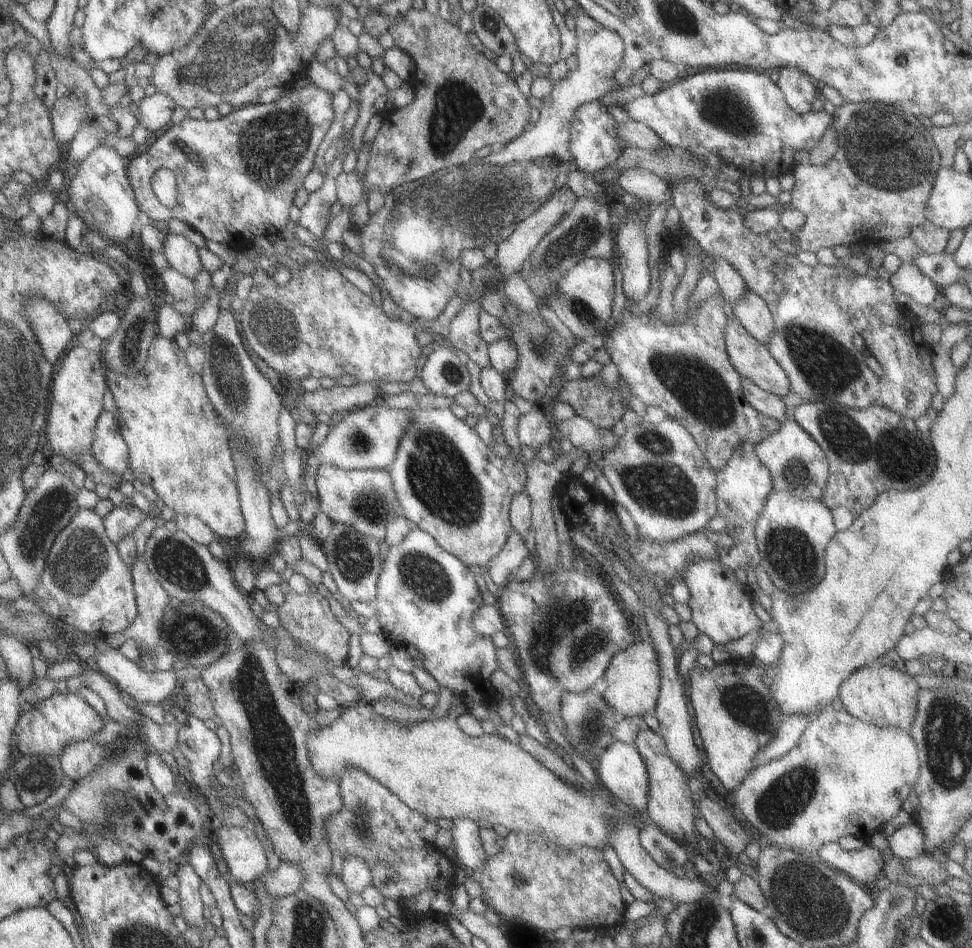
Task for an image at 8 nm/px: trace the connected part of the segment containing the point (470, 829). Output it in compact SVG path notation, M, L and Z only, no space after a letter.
M465 817L451 819L449 828L456 865L478 871L488 857L483 850L475 821Z

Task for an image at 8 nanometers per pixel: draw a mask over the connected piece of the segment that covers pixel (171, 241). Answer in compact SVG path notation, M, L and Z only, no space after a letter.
M168 232L164 238L162 253L172 269L193 280L202 268L197 257L197 249L184 236Z

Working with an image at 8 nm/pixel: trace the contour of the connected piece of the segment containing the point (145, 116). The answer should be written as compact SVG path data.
M155 92L153 95L144 96L136 106L137 123L149 133L158 134L168 126L169 117L176 104L166 94Z

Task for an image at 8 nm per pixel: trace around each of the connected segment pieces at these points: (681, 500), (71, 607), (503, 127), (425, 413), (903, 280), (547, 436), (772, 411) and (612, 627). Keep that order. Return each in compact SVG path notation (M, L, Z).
M664 417L659 423L642 420L635 426L626 426L618 443L600 455L601 473L613 489L613 502L627 510L637 536L641 540L666 543L686 534L702 531L707 521L716 515L716 494L714 470L707 464L693 437L676 420Z
M78 508L53 539L30 598L25 599L78 631L107 635L121 632L133 622L137 612L134 598L130 569L119 558L116 544L107 538L102 518L93 509Z
M408 2L406 11L399 19L390 22L387 32L394 38L394 44L414 62L412 75L407 82L413 88L415 97L410 104L399 109L390 107L384 113L382 126L370 142L369 159L362 178L355 175L355 170L348 175L341 171L333 176L337 200L342 210L349 212L349 216L353 206L359 200L367 199L371 190L386 195L399 185L428 177L441 169L465 164L478 148L502 147L519 136L525 124L528 124L530 107L525 96L517 89L514 76L499 71L493 60L476 51L457 25L425 9L413 9Z
M416 407L415 409L403 409L408 412L412 422L405 429L402 434L401 440L397 445L397 450L393 460L386 466L386 471L391 479L392 490L395 496L396 511L401 517L405 517L412 523L416 524L416 528L426 532L445 552L452 554L457 560L460 560L464 565L475 565L478 567L488 568L489 561L501 550L509 532L512 530L509 519L508 510L510 509L511 499L514 498L516 493L524 490L525 484L525 471L523 462L517 462L513 456L507 455L498 457L491 451L491 445L486 445L474 431L473 427L467 426L463 414L459 414L454 408L432 408L429 407Z
M911 261L902 262L897 271L891 273L888 282L893 290L905 294L917 305L929 306L937 296L935 283Z
M537 407L533 411L521 415L517 424L517 440L519 445L538 449L551 440L551 426Z
M741 377L740 387L742 388L743 400L759 414L778 421L787 418L787 409L780 396L765 392L745 377Z
M576 549L571 570L565 571L558 562L547 575L541 575L535 568L535 574L529 582L513 580L498 590L495 596L496 606L506 626L506 634L511 639L522 678L527 682L527 694L531 694L531 700L541 710L541 718L550 714L554 723L558 718L561 693L580 693L592 689L593 683L604 674L615 654L632 641L627 618L619 611L609 589L605 588L610 584L609 579L599 580L596 574L598 569L589 569L583 560L581 552Z

